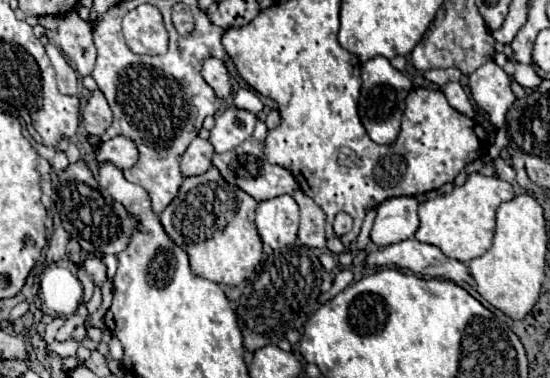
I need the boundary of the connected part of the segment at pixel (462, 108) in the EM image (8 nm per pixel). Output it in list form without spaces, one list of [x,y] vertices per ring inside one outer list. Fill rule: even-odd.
[[[447,82],[445,86],[441,86],[441,92],[445,94],[447,102],[455,110],[459,110],[465,116],[473,116],[473,106],[471,106],[471,102],[469,102],[469,98],[467,98],[467,94],[459,82]]]

